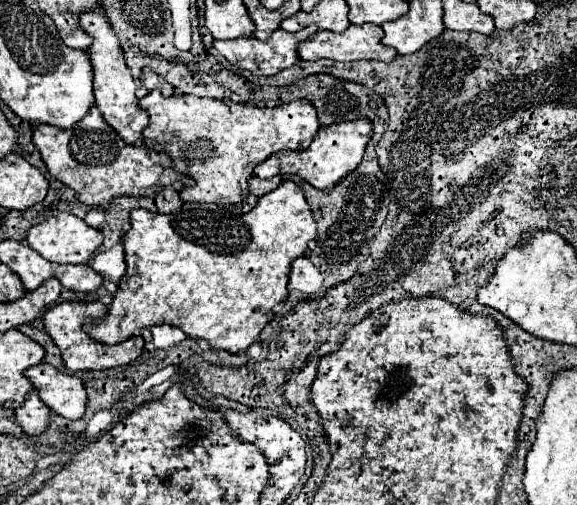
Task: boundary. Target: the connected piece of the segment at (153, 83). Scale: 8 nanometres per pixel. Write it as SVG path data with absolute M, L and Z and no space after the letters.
M144 72L144 74L140 76L140 82L142 82L142 86L148 88L148 90L160 90L162 96L172 96L172 94L174 94L174 88L172 88L162 76L158 76L156 72Z

